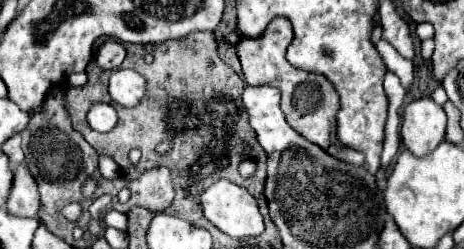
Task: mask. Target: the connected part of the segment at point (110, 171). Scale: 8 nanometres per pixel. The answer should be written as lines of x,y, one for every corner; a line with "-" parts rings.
99,156
99,172
103,178
117,178
119,176
119,168
113,162
113,158
107,156

